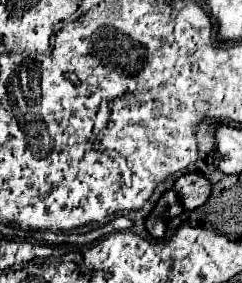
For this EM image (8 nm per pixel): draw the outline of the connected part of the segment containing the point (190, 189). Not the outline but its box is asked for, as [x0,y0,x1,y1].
[174,173,212,211]

